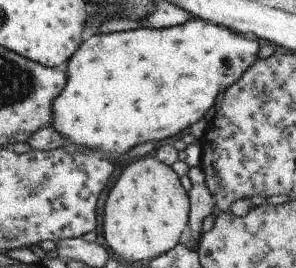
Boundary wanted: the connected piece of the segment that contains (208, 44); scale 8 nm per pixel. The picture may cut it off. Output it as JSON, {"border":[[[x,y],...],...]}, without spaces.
{"border":[[[192,18],[182,25],[176,25],[170,28],[150,29],[145,26],[140,27],[140,29],[134,29],[134,31],[116,31],[116,33],[92,35],[92,37],[86,39],[86,41],[80,43],[80,47],[76,49],[76,53],[74,53],[63,66],[66,75],[68,75],[68,81],[64,83],[62,93],[52,101],[52,125],[50,125],[50,127],[52,127],[54,131],[58,131],[64,139],[68,139],[69,144],[85,146],[90,149],[90,154],[99,155],[102,159],[117,164],[122,155],[128,153],[137,145],[147,141],[157,142],[169,137],[176,137],[178,133],[190,129],[190,127],[197,121],[200,121],[200,119],[209,117],[215,108],[214,102],[216,101],[216,97],[218,97],[220,93],[226,92],[230,85],[234,85],[252,65],[255,65],[256,57],[258,57],[258,49],[260,49],[260,45],[256,39],[248,39],[248,37],[244,37],[244,35],[232,33],[230,29],[213,25],[199,18]]]}

